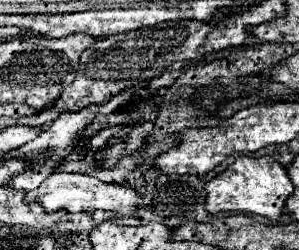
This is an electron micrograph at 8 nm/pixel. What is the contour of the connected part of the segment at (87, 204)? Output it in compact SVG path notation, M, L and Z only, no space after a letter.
M55 171L37 189L25 193L25 201L27 203L37 201L39 205L43 205L43 209L47 213L53 213L53 211L59 211L59 209L65 209L69 213L77 213L77 211L93 213L95 209L101 209L101 211L115 211L115 213L121 213L121 215L129 215L129 213L135 211L139 195L129 187L109 185L109 183L99 181L97 177L91 177L91 175Z

